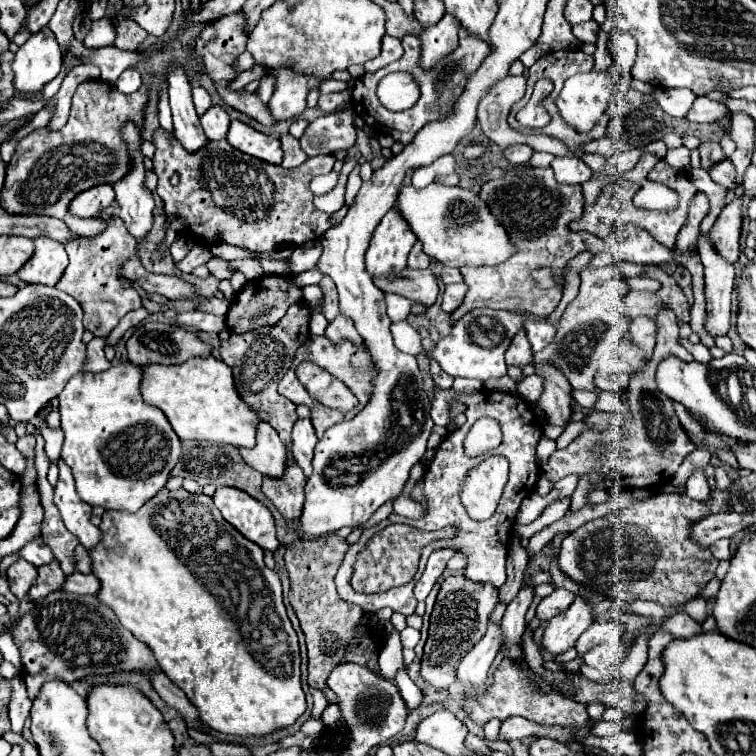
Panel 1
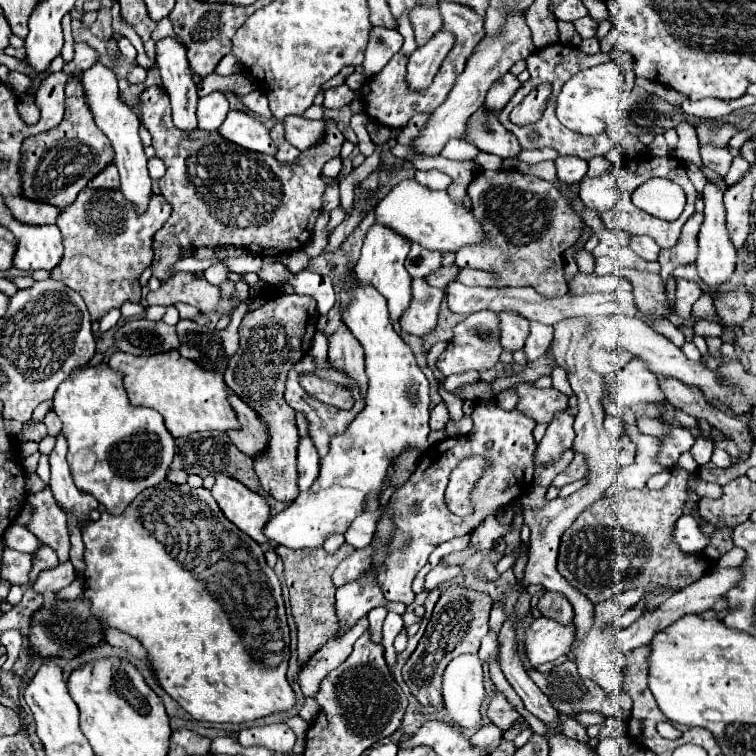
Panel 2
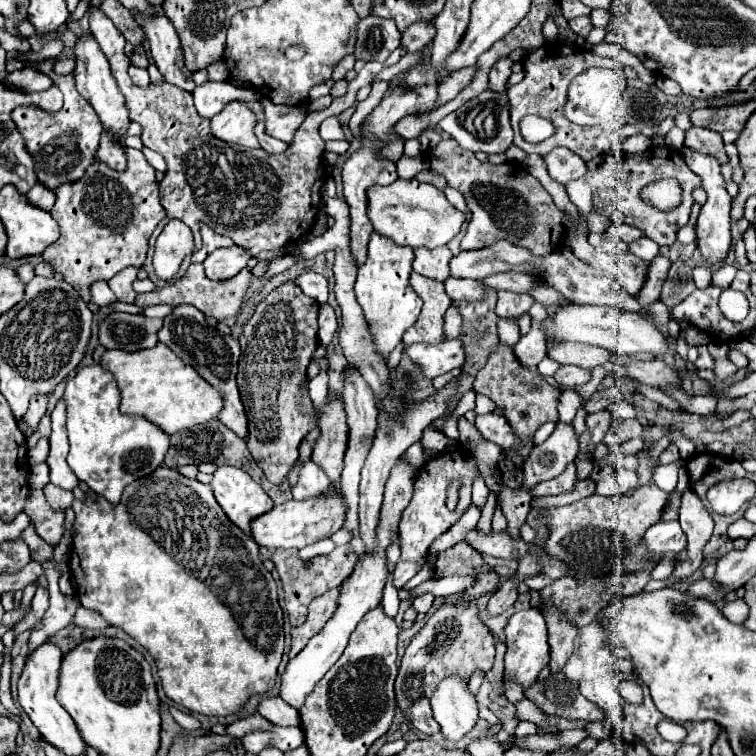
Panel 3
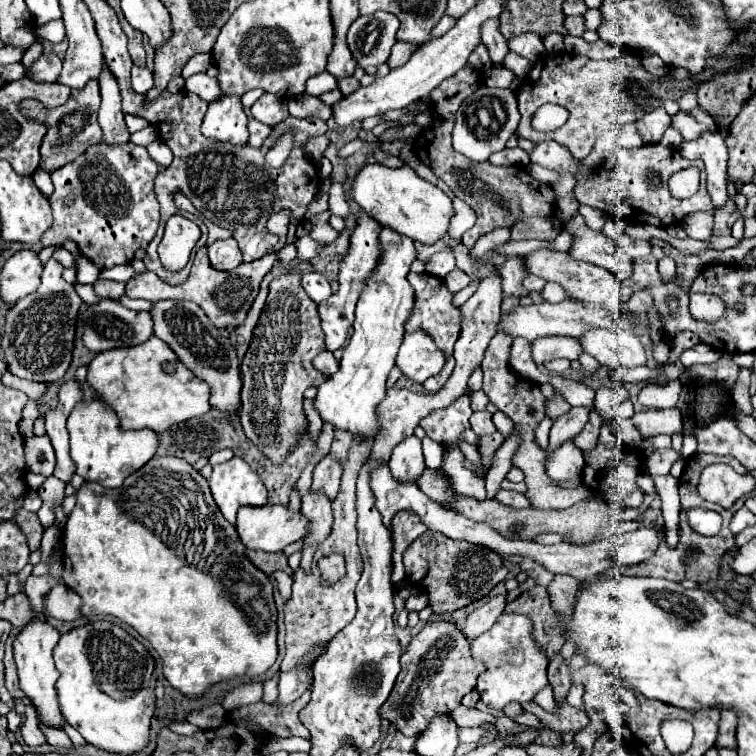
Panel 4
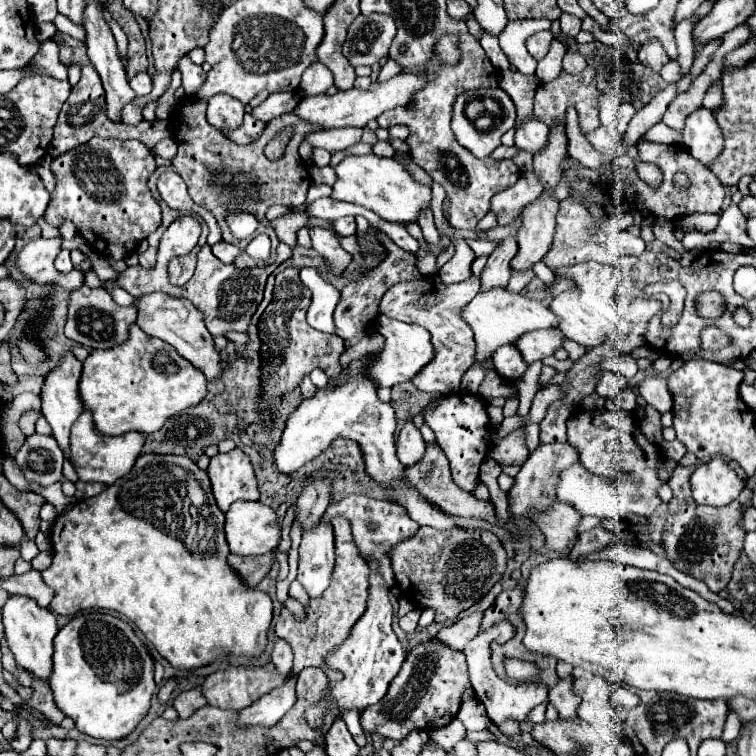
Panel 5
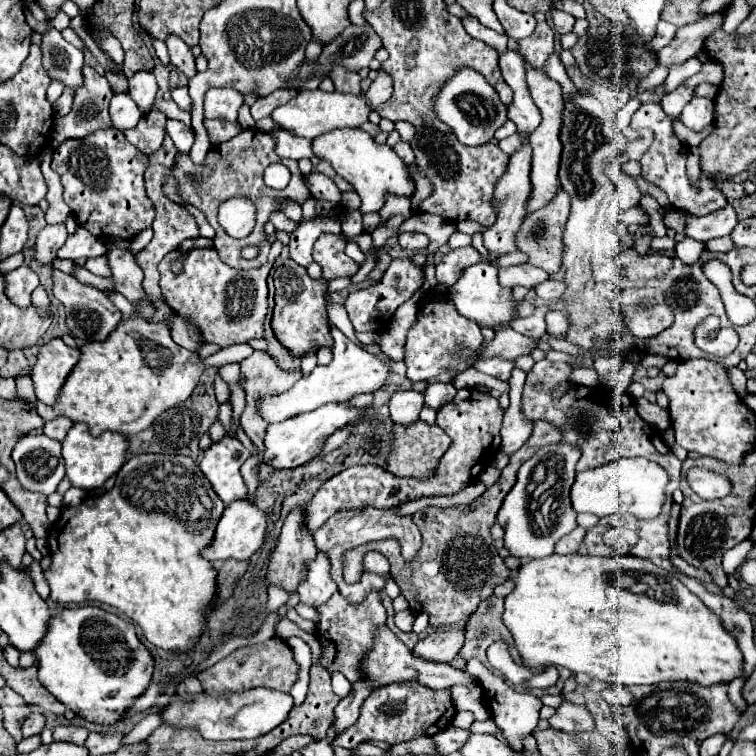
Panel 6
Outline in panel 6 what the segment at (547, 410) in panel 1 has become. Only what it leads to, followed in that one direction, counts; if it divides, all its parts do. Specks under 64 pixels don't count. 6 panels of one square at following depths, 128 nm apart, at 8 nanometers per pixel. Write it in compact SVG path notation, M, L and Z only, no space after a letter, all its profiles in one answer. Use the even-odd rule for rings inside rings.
M622 458L600 468L576 472L576 480L570 490L570 500L576 512L592 512L600 518L628 512L636 518L648 520L660 514L666 484L668 474L656 462L650 462L646 458Z

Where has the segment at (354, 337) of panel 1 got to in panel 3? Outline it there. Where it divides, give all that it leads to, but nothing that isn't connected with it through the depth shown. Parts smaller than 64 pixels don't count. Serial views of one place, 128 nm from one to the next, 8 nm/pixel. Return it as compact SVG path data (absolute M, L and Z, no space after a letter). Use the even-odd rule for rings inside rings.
M356 372L356 376L348 374L348 380L344 380L342 400L346 406L348 426L350 426L350 440L348 440L348 450L344 456L344 472L342 472L342 492L344 492L344 500L348 504L348 516L346 516L344 528L354 534L350 546L358 552L358 556L362 556L364 554L364 542L360 540L360 534L358 534L358 484L360 484L360 470L364 466L366 454L368 454L372 440L374 440L372 432L376 430L376 408L374 408L374 394L358 372Z

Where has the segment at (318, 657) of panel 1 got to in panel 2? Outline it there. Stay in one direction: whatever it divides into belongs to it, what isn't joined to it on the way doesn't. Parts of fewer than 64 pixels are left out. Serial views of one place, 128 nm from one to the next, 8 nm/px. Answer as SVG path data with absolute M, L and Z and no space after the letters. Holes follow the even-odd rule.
M344 544L338 552L328 554L324 548L304 548L304 550L290 550L286 548L284 558L284 576L290 594L290 608L298 626L298 660L304 664L316 650L320 650L338 630L338 616L336 616L336 598L334 598L334 584L332 572L346 556L350 556L354 548Z

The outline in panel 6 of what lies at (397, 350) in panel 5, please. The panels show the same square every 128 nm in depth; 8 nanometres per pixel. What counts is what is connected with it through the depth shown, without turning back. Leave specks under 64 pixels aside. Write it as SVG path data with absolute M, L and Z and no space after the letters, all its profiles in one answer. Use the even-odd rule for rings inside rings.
M314 218L312 222L300 224L300 228L296 232L292 232L292 240L288 244L292 260L296 260L296 262L300 262L300 266L308 268L314 262L312 244L316 242L316 238L320 234L334 230L334 228L340 228L338 218ZM330 324L330 334L334 338L334 358L332 358L332 362L328 366L316 366L316 370L310 376L300 378L288 392L284 392L280 396L266 396L264 400L260 400L258 410L260 410L260 414L266 422L282 422L282 420L298 416L302 412L316 410L318 406L328 404L328 402L346 402L354 394L376 392L380 386L386 384L388 374L390 374L388 362L384 362L382 358L366 352L360 344L346 338L332 324Z

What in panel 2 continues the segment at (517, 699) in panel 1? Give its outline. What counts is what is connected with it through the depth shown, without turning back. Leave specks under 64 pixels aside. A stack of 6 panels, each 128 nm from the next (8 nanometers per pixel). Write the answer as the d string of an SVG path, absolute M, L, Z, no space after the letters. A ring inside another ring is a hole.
M494 692L492 700L490 700L490 706L488 706L488 718L500 726L502 730L508 730L514 722L522 720L520 712L506 700L506 696L502 692ZM560 714L560 730L564 732L564 736L568 738L574 738L578 742L588 742L588 734L586 734L586 728L576 720L576 716L564 716Z

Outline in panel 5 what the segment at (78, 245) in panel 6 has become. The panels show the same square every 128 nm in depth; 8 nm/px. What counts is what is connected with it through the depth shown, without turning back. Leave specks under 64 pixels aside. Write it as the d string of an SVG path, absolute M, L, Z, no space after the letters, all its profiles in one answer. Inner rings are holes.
M62 250L58 256L56 256L56 260L54 260L54 268L58 270L58 272L70 272L74 266L72 266L72 262L70 262L70 252L68 250Z

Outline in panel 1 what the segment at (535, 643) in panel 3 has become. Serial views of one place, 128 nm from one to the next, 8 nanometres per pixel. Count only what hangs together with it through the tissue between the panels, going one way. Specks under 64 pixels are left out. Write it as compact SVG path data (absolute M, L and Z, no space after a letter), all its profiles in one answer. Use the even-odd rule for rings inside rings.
M576 596L572 606L552 618L546 626L542 646L552 654L562 654L576 644L580 634L592 624L592 604L582 596Z

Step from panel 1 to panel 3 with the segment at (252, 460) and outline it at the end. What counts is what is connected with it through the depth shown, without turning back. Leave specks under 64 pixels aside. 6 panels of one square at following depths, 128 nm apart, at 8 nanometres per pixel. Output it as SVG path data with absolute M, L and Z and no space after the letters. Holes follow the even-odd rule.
M180 304L174 308L170 316L164 318L164 328L158 332L158 340L166 344L174 354L178 354L186 364L190 364L208 384L212 384L224 398L224 408L218 420L228 426L228 430L236 432L242 440L248 438L248 418L240 400L240 392L236 386L236 370L240 358L240 344L232 336L224 336L216 328L210 328L204 314L194 306ZM230 338L230 340L228 340Z

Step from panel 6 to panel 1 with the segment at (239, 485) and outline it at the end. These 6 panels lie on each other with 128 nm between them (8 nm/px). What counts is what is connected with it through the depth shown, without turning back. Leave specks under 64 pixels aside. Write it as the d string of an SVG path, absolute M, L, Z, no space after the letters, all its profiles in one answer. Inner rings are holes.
M222 486L214 494L214 504L222 518L230 522L244 538L258 544L262 550L276 552L280 546L276 538L276 524L272 512L238 488Z

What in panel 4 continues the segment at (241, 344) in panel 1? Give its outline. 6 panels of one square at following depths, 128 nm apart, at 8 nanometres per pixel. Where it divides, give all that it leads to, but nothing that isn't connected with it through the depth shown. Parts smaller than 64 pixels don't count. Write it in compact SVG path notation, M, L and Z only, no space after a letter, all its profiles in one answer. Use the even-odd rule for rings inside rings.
M282 274L270 282L270 294L266 298L264 310L260 314L258 326L254 330L254 338L250 342L250 348L242 360L242 408L240 408L240 420L244 426L244 432L248 434L248 440L274 464L282 464L284 458L292 452L292 448L298 444L300 434L306 430L308 420L302 408L304 402L304 390L310 386L320 386L324 382L324 374L314 370L312 358L320 352L324 352L324 332L320 328L320 318L316 304L308 298L300 284L300 274Z

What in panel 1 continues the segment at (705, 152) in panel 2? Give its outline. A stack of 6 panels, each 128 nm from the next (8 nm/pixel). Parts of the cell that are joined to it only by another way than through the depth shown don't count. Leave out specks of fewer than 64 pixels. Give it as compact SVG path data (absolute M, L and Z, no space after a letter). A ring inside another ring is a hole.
M722 160L716 166L712 166L710 170L710 178L720 184L726 190L734 190L736 188L736 170L732 168L730 160Z

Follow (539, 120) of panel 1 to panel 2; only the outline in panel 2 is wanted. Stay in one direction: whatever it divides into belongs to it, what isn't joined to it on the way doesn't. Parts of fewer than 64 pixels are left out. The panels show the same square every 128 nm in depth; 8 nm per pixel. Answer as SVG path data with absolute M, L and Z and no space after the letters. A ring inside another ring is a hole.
M524 98L524 102L516 108L516 116L514 116L514 110L510 114L510 120L518 126L526 126L526 124L532 124L536 120L540 120L544 108L546 108L546 100L548 98Z

